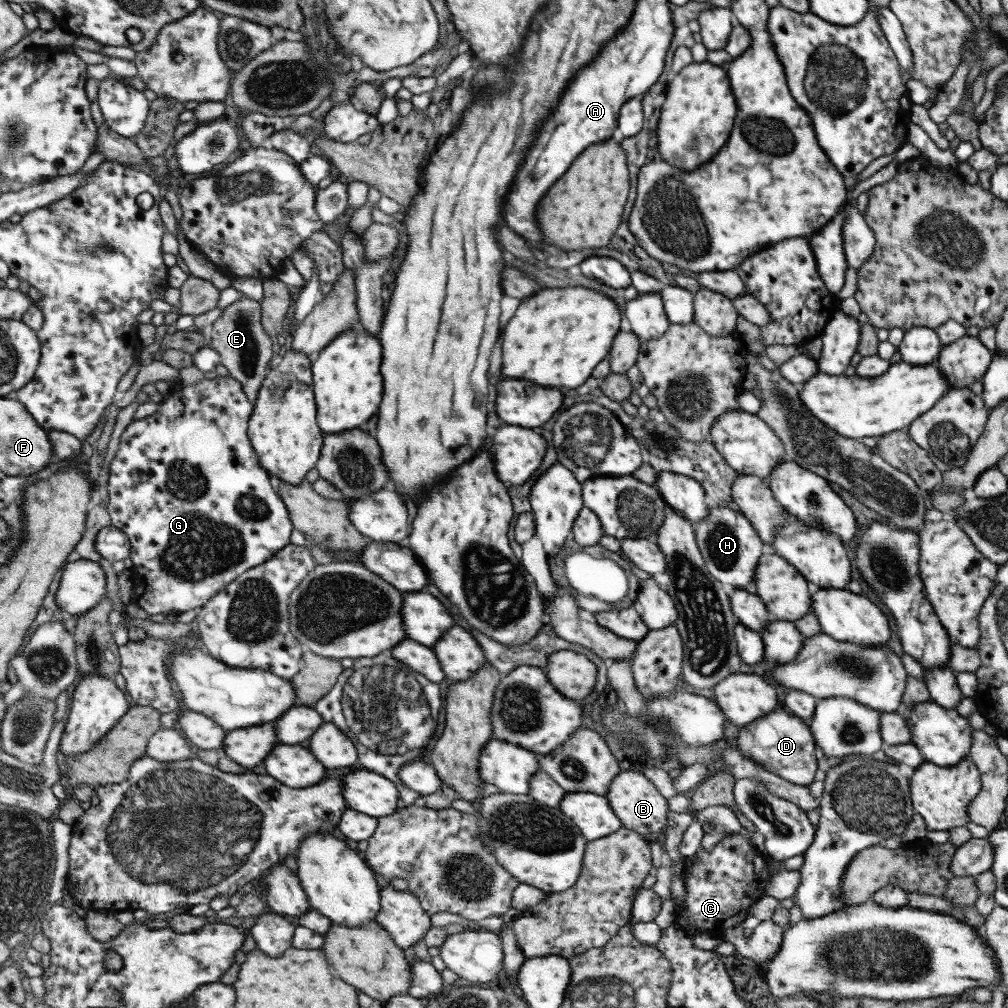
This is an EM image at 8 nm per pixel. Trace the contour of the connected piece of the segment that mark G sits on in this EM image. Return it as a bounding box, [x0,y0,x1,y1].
[107,375,294,619]

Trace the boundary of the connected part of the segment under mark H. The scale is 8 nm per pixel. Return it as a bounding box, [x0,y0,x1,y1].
[693,505,762,593]

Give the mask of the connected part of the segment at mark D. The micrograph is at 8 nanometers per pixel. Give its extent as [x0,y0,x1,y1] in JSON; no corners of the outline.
[735,707,817,786]

